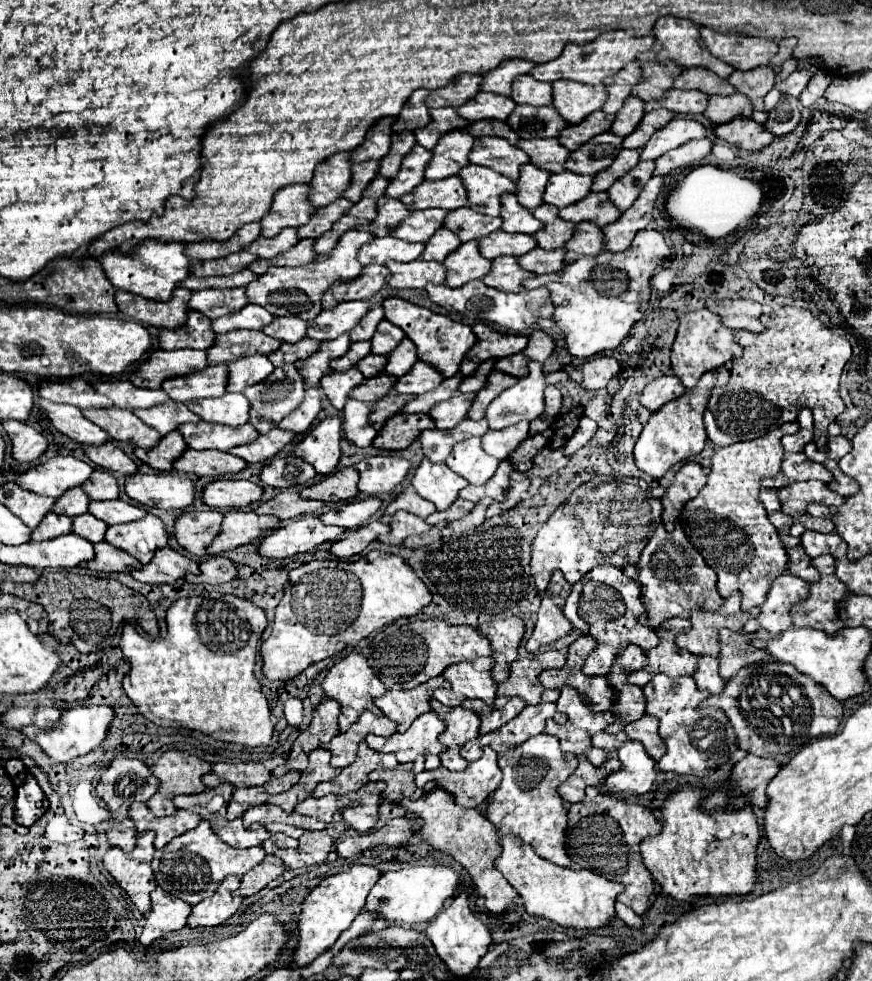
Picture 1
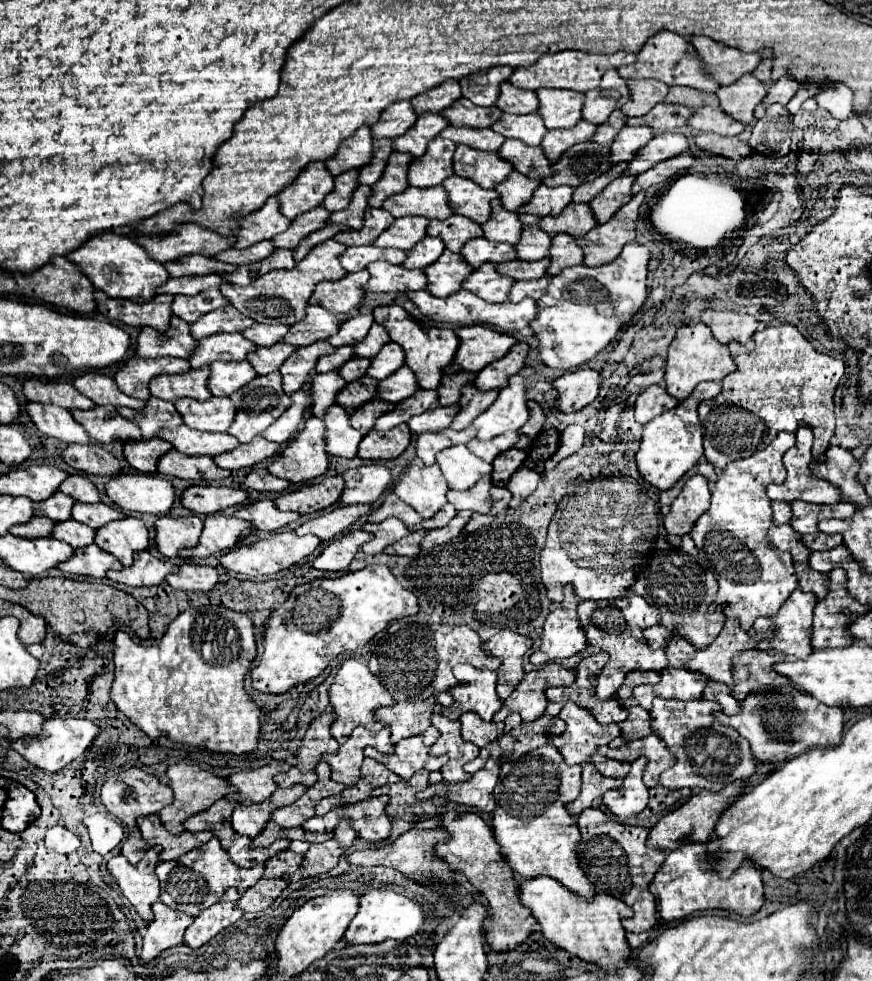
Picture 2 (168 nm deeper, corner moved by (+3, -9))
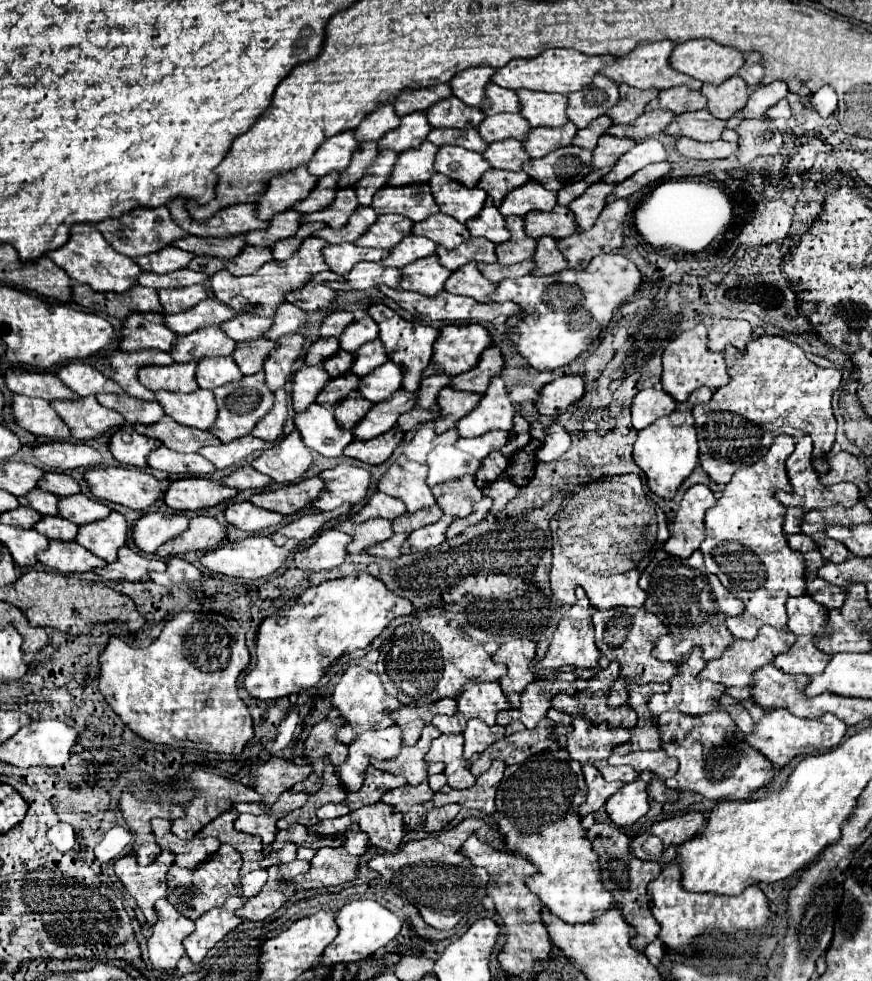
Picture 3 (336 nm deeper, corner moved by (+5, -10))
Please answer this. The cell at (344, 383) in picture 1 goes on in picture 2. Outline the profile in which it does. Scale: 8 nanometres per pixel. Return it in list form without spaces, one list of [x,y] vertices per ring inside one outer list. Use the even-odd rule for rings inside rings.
[[[337,372],[315,374],[311,382],[311,396],[313,396],[313,414],[317,418],[325,418],[325,412],[335,404],[337,392],[345,388],[345,380]]]

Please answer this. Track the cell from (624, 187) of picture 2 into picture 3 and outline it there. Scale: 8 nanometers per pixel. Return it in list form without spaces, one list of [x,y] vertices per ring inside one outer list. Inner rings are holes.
[[[601,181],[593,183],[581,197],[577,197],[575,201],[569,203],[569,209],[575,215],[575,225],[579,227],[579,231],[587,231],[593,227],[593,223],[597,221],[599,213],[605,207],[605,199],[613,191],[613,187],[615,185],[601,183]]]

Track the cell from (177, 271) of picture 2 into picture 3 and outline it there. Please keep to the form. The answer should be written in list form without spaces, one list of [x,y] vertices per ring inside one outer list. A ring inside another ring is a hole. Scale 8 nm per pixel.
[[[173,245],[171,249],[161,249],[161,253],[151,253],[151,257],[135,257],[137,265],[143,271],[153,271],[153,273],[171,273],[177,269],[185,269],[191,259],[193,259],[191,253],[177,249]]]

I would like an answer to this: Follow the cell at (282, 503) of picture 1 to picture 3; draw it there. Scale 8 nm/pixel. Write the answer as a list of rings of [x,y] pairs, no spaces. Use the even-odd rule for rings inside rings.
[[[243,501],[243,503],[231,503],[225,509],[225,519],[229,525],[233,525],[241,531],[257,533],[257,531],[263,531],[267,527],[279,525],[283,521],[283,515],[255,507],[249,501]]]

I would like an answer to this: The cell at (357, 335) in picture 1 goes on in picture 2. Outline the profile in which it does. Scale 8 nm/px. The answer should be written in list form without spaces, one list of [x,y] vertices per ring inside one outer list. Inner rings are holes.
[[[373,314],[353,316],[353,318],[349,318],[345,324],[341,324],[339,332],[329,338],[329,344],[333,344],[335,348],[345,346],[345,344],[355,346],[357,342],[361,342],[361,340],[367,336],[371,324],[373,324]]]

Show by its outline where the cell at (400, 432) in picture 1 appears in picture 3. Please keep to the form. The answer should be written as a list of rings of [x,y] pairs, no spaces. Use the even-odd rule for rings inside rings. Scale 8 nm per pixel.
[[[395,425],[393,429],[389,429],[387,433],[375,437],[375,439],[353,441],[351,445],[347,445],[343,455],[351,457],[351,459],[359,459],[369,465],[381,465],[391,457],[391,453],[401,443],[401,439],[403,439],[403,431]]]

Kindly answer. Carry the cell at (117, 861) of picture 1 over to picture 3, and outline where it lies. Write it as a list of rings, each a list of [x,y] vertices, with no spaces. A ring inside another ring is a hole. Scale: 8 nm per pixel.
[[[163,851],[151,865],[143,867],[135,855],[125,855],[115,861],[115,875],[141,907],[149,923],[157,921],[155,901],[167,897],[167,869],[173,865],[175,853]]]

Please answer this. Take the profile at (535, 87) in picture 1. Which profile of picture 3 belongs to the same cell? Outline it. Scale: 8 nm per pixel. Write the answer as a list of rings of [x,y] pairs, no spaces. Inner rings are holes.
[[[487,83],[487,93],[483,105],[479,107],[485,115],[497,113],[519,113],[519,97],[511,89],[503,89],[495,83]]]

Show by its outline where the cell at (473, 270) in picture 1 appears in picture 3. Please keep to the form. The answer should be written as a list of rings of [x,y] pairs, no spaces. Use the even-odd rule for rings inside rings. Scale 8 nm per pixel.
[[[435,255],[423,257],[423,259],[413,261],[411,265],[405,265],[401,269],[399,289],[417,291],[421,295],[433,297],[443,291],[443,285],[449,275],[451,275],[451,271],[445,269],[443,265],[439,265]]]

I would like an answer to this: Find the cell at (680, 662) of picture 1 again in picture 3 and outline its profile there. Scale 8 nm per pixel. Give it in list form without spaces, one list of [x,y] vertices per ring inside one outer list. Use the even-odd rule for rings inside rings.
[[[695,647],[689,661],[677,665],[679,675],[671,681],[671,691],[655,693],[649,699],[651,713],[659,715],[663,711],[677,711],[693,717],[719,709],[719,697],[725,693],[725,687],[705,679],[697,679],[697,673],[703,671],[703,665],[703,653],[699,647]]]

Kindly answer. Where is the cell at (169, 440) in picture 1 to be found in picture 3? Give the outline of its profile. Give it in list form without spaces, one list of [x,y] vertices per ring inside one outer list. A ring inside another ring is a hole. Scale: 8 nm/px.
[[[123,425],[121,429],[117,429],[113,433],[113,437],[109,441],[109,451],[123,465],[145,467],[147,455],[159,445],[161,445],[159,441],[153,441],[145,435],[139,435],[131,425]]]

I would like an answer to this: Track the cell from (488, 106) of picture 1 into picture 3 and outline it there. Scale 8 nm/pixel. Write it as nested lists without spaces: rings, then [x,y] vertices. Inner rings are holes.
[[[455,95],[431,105],[425,115],[433,127],[479,127],[485,119],[479,107],[467,107]]]

